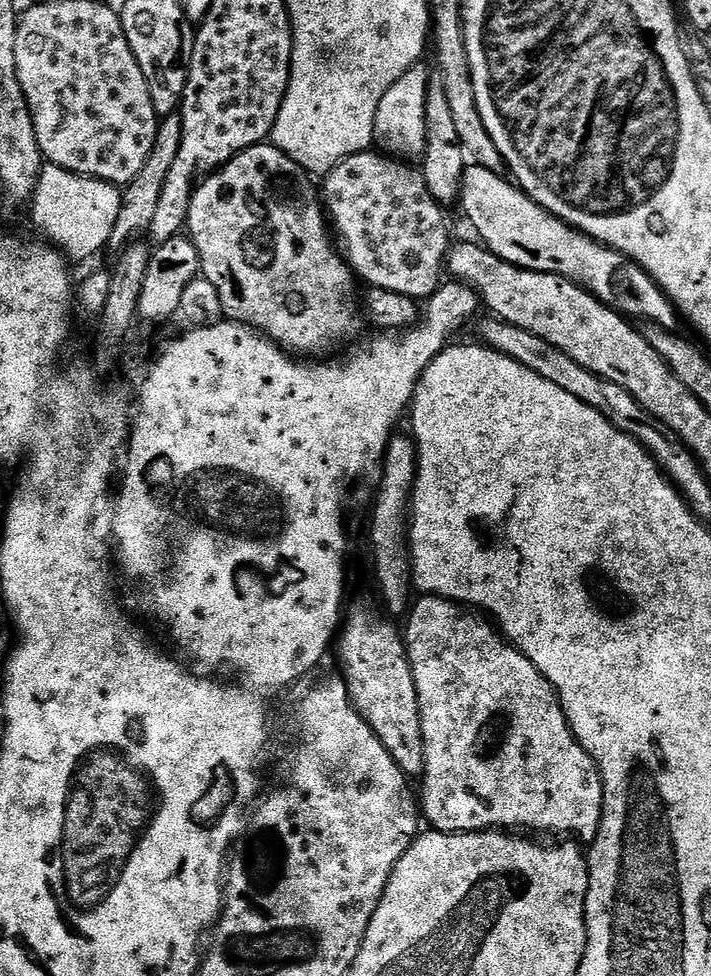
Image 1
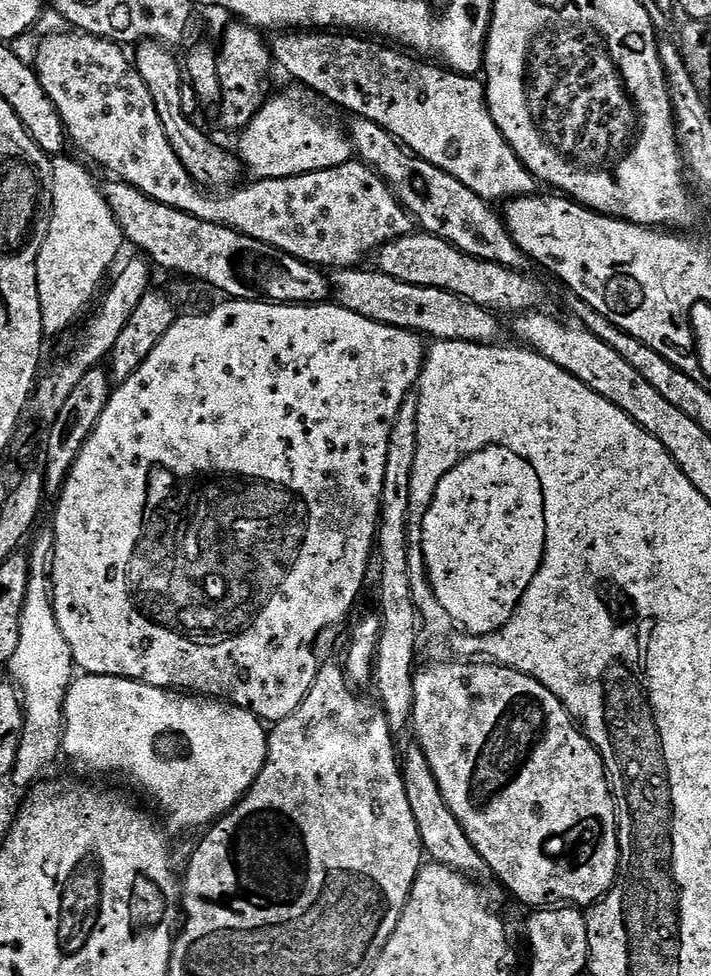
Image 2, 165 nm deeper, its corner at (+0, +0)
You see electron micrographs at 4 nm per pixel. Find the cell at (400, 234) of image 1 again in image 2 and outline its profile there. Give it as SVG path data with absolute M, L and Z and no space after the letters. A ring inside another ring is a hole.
M64 30L68 32L60 32L57 36L44 36L40 41L40 49L36 55L36 63L34 65L38 78L42 82L42 90L46 90L46 94L50 94L50 102L54 102L54 106L58 110L58 114L64 123L64 130L67 139L81 152L79 155L85 161L93 160L100 168L105 168L108 171L109 177L126 182L130 186L134 186L142 194L146 194L150 198L154 198L154 202L162 202L166 206L170 206L174 210L182 210L186 214L190 214L194 218L202 218L206 222L214 222L221 224L227 228L233 228L235 232L246 234L250 238L254 238L258 242L266 242L270 246L274 246L278 250L285 252L287 256L298 258L307 264L315 264L321 270L335 270L337 268L355 268L365 263L364 259L371 257L373 253L379 250L383 244L388 244L391 240L397 240L403 236L409 236L414 231L414 221L412 215L404 209L398 202L398 198L390 190L390 186L380 177L374 169L368 167L367 164L359 159L353 158L347 160L342 166L334 166L330 170L314 170L307 172L301 176L287 176L286 178L278 178L277 180L262 180L259 178L253 179L253 184L245 183L243 186L233 187L231 190L216 191L205 190L201 185L196 183L195 178L186 170L186 166L182 166L182 162L178 162L178 154L174 154L174 146L170 146L170 138L166 138L166 130L162 130L162 118L158 118L158 110L154 110L154 98L150 98L150 90L146 90L146 82L142 82L142 78L134 70L133 61L130 59L121 45L115 44L113 40L103 40L97 36L87 36L85 32L75 30Z

